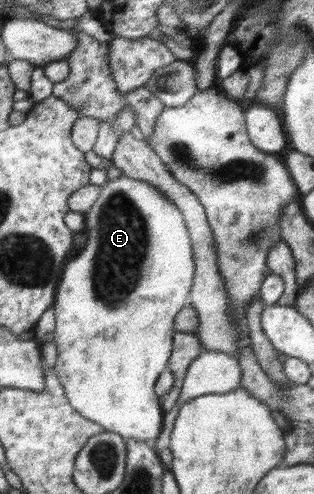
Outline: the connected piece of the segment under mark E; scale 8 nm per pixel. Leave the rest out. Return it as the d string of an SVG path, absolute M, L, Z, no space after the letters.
M121 175L114 180L108 180L102 186L101 193L89 211L84 214L85 228L87 231L87 240L85 245L75 253L69 261L65 263L61 279L57 284L54 304L52 309L55 311L56 329L52 342L56 346L57 359L52 366L54 370L51 375L57 377L65 391L65 397L75 411L78 411L83 417L98 423L105 430L112 431L121 435L125 439L140 440L147 443L149 440L157 440L161 436L163 429L163 409L161 409L160 397L155 393L154 387L157 379L168 368L169 358L173 348L173 339L176 335L174 331L174 322L179 311L187 305L189 292L193 283L195 262L192 256L192 247L190 235L185 227L183 215L171 203L163 191L155 189L153 185L145 181L131 179L127 175Z

